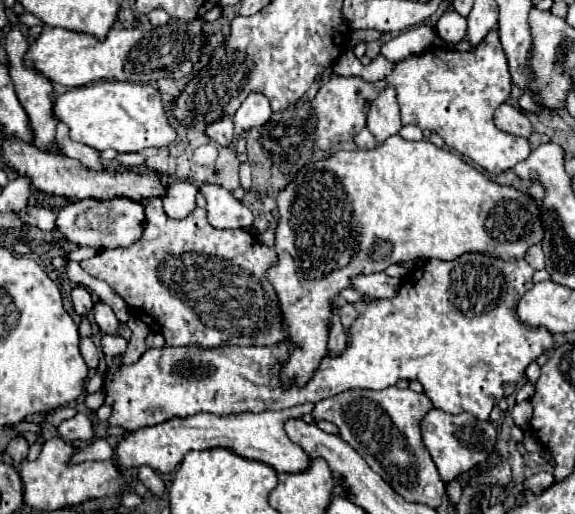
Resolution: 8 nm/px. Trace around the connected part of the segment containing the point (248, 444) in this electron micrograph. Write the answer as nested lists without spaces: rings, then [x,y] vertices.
[[[314,402],[298,404],[280,412],[260,412],[250,414],[244,412],[240,416],[214,416],[214,414],[196,414],[190,418],[172,418],[162,424],[140,428],[122,438],[116,446],[114,466],[118,470],[150,466],[158,474],[170,474],[186,456],[188,450],[212,450],[216,446],[224,446],[242,458],[264,462],[272,466],[276,472],[302,472],[308,466],[308,454],[292,444],[284,432],[284,422],[288,418],[304,416],[314,410]]]

